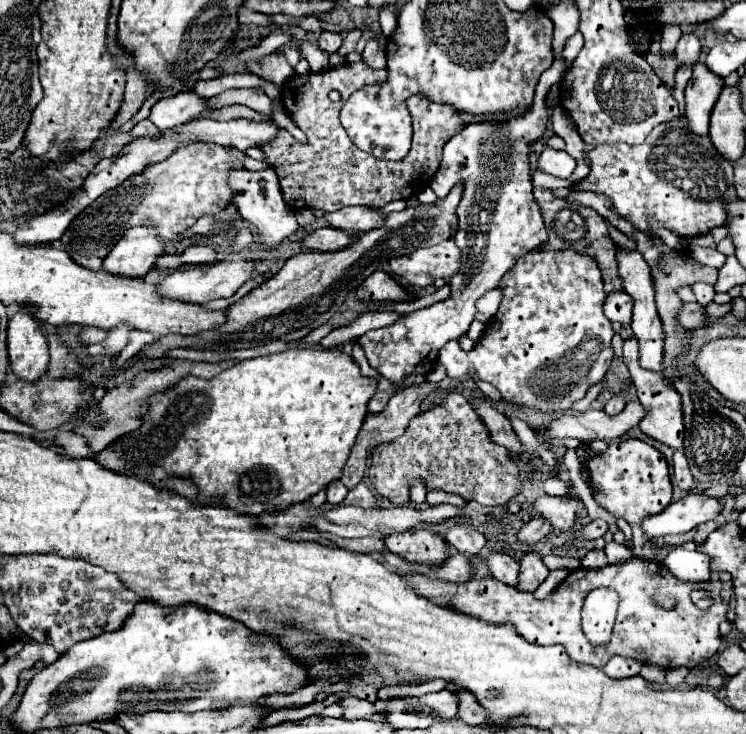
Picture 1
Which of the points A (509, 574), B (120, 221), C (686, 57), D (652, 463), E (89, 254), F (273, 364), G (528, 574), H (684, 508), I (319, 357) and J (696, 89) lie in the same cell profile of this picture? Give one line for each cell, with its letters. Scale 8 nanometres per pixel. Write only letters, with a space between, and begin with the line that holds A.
A
B E
C
D
F I
G
H
J

